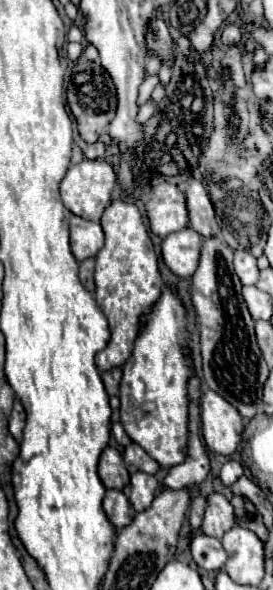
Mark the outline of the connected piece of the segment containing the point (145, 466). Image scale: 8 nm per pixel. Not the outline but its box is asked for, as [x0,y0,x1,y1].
[123,444,159,474]

